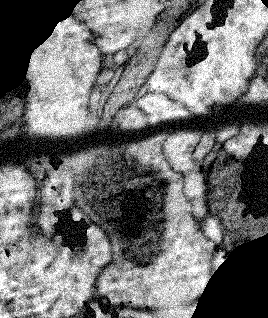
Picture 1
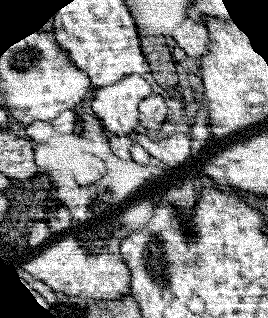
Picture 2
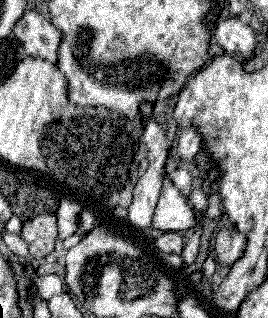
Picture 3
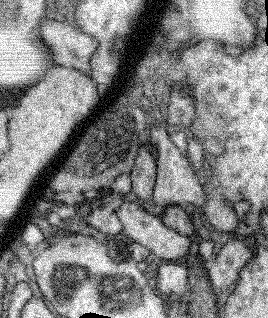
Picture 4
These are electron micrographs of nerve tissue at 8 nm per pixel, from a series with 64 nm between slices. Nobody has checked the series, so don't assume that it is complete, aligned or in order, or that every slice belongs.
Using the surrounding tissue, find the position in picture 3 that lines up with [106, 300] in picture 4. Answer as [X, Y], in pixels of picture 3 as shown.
[128, 290]

